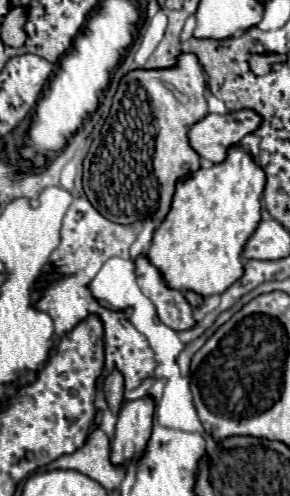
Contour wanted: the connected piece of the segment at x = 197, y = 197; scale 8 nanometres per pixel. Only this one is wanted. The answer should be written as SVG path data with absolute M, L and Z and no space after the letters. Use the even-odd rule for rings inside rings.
M239 146L227 150L227 158L209 168L199 168L187 178L177 180L171 210L153 234L151 248L147 252L149 260L165 274L165 280L175 290L193 290L201 296L223 294L237 278L243 274L241 250L253 230L261 220L261 194L265 188L265 172L255 164L255 160Z

